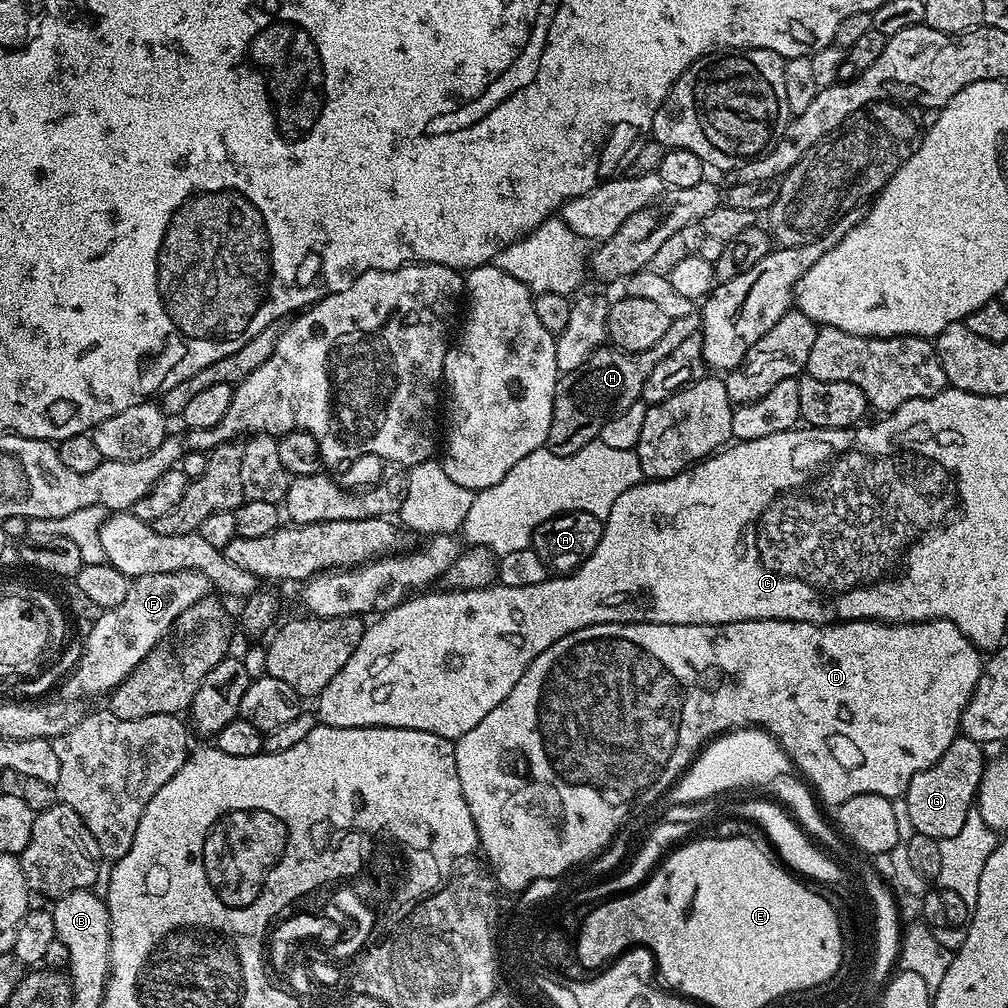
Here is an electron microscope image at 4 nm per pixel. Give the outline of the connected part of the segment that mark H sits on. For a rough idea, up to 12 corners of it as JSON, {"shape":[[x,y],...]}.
{"shape":[[699,315],[670,322],[650,350],[601,346],[563,373],[546,447],[568,456],[641,399],[650,370]]}

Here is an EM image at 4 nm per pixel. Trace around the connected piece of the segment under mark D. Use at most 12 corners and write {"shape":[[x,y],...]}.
{"shape":[[949,620],[595,624],[455,741],[500,884],[719,726],[903,797],[984,671]]}

